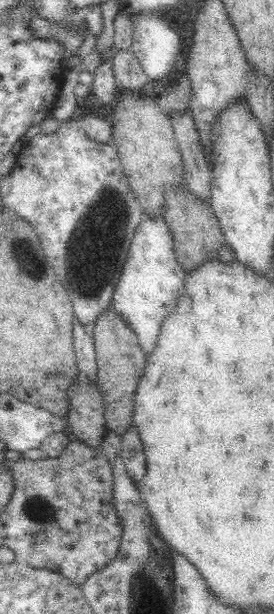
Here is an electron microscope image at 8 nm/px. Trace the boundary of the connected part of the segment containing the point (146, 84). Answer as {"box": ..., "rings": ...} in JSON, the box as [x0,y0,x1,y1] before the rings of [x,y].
{"box":[111,50,151,92],"rings":[[[117,50],[111,59],[115,83],[119,90],[143,92],[143,89],[150,88],[151,80],[144,73],[139,59],[136,58],[132,50]]]}

